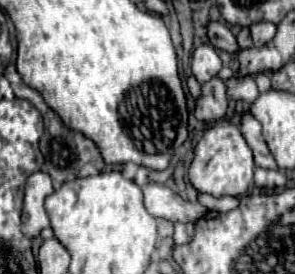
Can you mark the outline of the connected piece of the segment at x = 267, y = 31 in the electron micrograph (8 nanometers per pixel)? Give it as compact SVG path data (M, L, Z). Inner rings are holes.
M259 22L259 24L253 24L253 26L251 26L253 46L255 46L255 48L261 48L261 46L265 46L267 42L271 42L273 36L275 36L275 30L277 30L277 26L271 24L271 22Z

